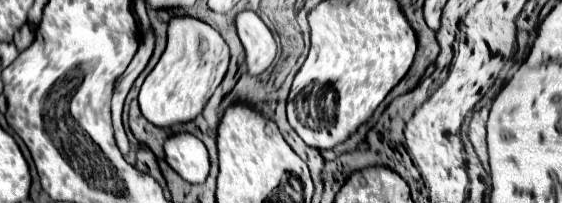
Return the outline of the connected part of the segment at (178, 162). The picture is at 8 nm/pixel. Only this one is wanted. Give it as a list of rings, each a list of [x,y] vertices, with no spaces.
[[[190,133],[172,135],[164,143],[166,163],[188,183],[204,183],[210,171],[208,151],[198,137]]]

